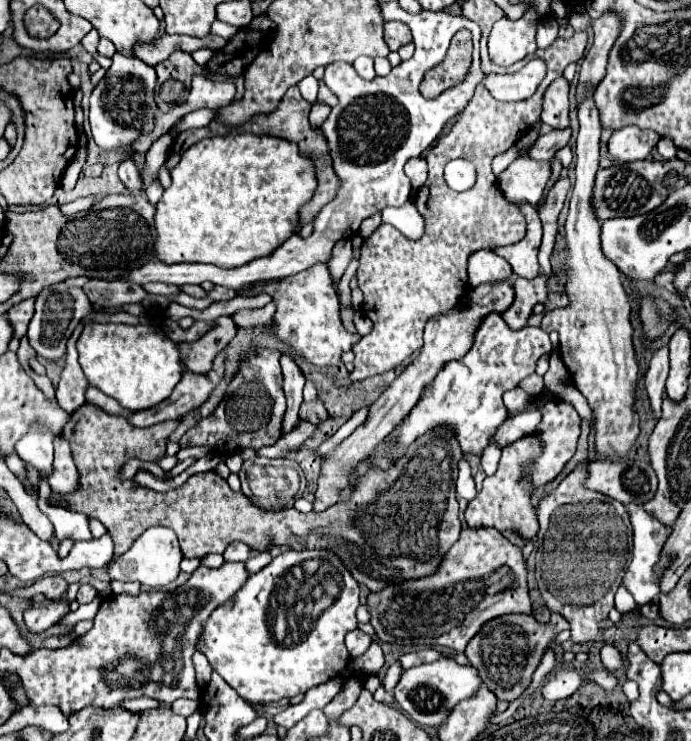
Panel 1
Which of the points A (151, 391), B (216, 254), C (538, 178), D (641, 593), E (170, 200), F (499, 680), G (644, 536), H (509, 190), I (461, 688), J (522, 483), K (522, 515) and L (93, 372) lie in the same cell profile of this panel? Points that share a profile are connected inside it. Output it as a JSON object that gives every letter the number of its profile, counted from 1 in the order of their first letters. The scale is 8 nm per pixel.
{"A":1,"B":2,"C":3,"D":4,"E":2,"F":5,"G":4,"H":3,"I":6,"J":7,"K":7,"L":1}

